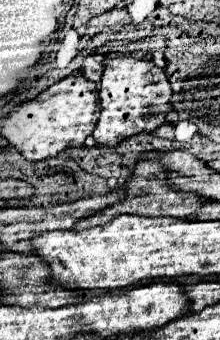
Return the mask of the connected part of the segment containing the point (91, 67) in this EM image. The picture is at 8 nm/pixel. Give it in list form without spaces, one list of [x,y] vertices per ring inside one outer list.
[[[88,55],[84,59],[84,69],[82,69],[82,75],[94,83],[100,81],[102,77],[102,71],[104,71],[104,55]]]

